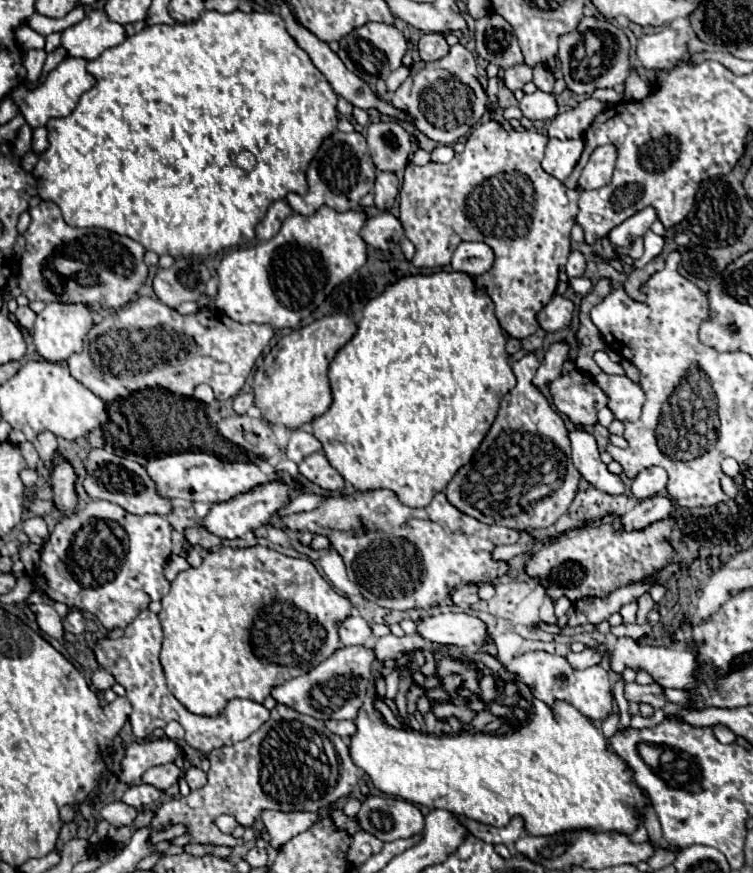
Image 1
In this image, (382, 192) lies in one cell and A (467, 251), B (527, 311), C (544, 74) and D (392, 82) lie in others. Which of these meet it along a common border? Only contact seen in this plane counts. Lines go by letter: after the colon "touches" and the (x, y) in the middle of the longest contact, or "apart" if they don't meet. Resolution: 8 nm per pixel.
A: apart
B: touches (399, 186)
C: apart
D: apart

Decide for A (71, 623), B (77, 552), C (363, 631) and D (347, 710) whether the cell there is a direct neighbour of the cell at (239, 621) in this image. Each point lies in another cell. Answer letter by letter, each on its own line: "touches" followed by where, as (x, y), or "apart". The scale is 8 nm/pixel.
A: apart
B: touches (167, 593)
C: touches (339, 625)
D: touches (305, 673)

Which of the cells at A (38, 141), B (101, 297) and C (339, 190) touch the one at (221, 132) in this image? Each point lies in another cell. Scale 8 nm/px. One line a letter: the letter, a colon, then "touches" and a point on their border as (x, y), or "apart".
A: touches (47, 140)
B: touches (91, 227)
C: touches (307, 168)

